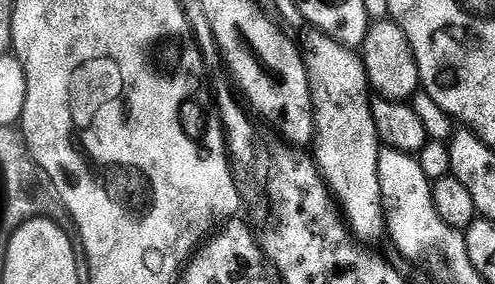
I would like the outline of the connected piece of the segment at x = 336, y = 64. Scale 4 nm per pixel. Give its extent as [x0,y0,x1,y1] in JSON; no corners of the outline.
[304,40,387,244]

